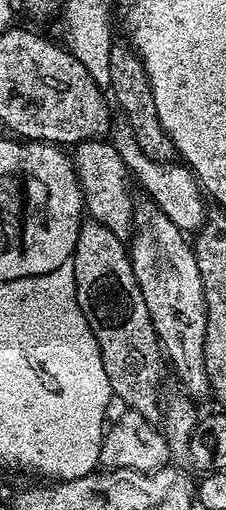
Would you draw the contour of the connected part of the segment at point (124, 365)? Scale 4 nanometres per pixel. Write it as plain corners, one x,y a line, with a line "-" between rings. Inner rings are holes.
89,218
80,224
70,266
74,273
76,304
82,309
98,341
113,396
121,399
125,408
135,411
145,421
152,421
162,411
160,386
164,383
166,355
150,321
146,301
142,301
142,291
138,289
132,256
125,240
110,233
110,229
97,219

